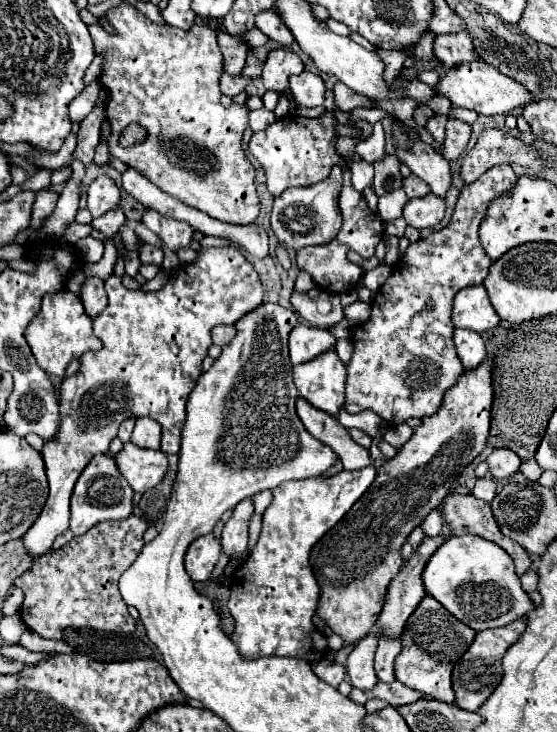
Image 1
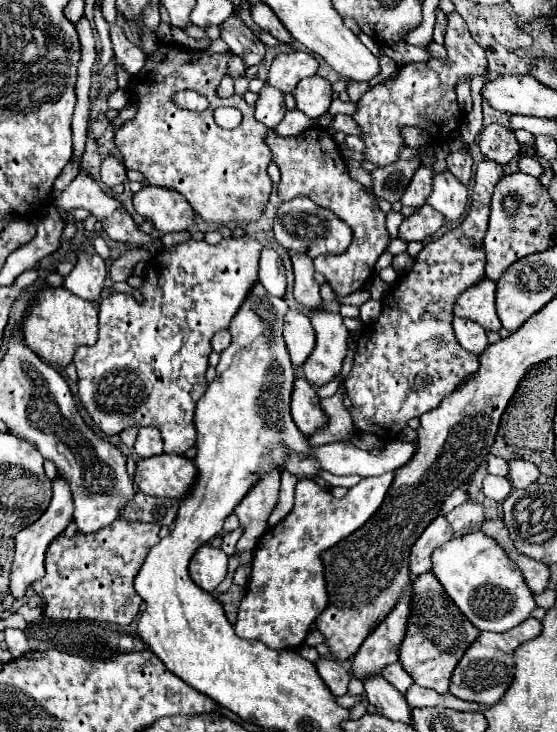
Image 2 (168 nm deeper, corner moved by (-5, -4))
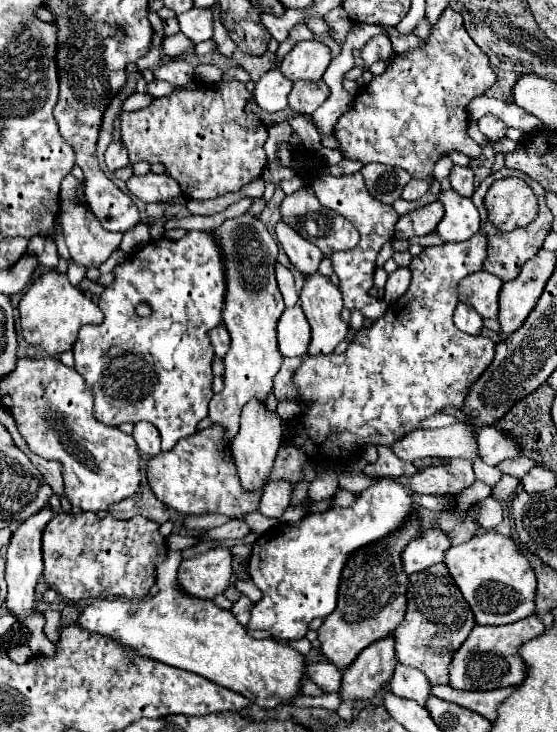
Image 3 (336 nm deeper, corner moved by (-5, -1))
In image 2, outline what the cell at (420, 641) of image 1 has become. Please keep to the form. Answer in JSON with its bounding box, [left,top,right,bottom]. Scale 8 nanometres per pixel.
[399,572,479,694]

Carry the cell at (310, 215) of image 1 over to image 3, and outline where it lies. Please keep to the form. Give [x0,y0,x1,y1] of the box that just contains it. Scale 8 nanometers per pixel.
[281,185,359,255]

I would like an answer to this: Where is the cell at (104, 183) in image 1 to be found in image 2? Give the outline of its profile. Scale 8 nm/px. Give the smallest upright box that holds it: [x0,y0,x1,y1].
[101,158,127,188]

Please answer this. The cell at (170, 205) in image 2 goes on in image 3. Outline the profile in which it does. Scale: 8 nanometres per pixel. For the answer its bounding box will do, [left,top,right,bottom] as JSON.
[127,173,181,203]

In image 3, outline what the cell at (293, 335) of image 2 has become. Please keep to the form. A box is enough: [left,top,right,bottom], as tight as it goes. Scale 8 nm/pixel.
[277,305,311,357]

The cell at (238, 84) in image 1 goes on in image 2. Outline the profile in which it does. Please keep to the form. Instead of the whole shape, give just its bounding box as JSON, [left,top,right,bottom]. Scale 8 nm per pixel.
[227,54,245,80]

